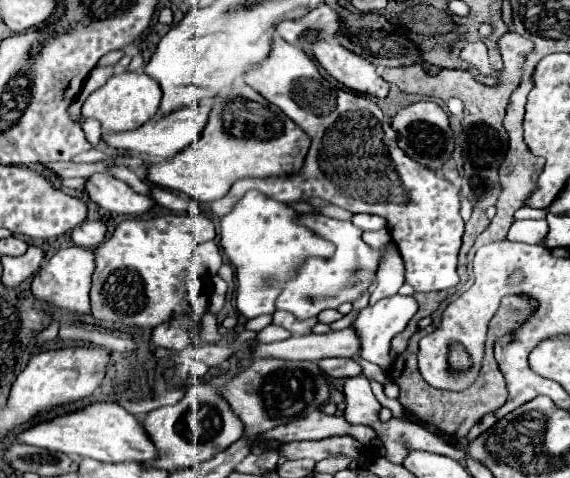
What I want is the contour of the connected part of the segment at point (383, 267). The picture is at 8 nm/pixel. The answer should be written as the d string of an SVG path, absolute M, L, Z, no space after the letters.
M388 252L378 268L378 288L370 296L370 304L376 304L382 298L394 296L404 284L405 266L398 252Z

